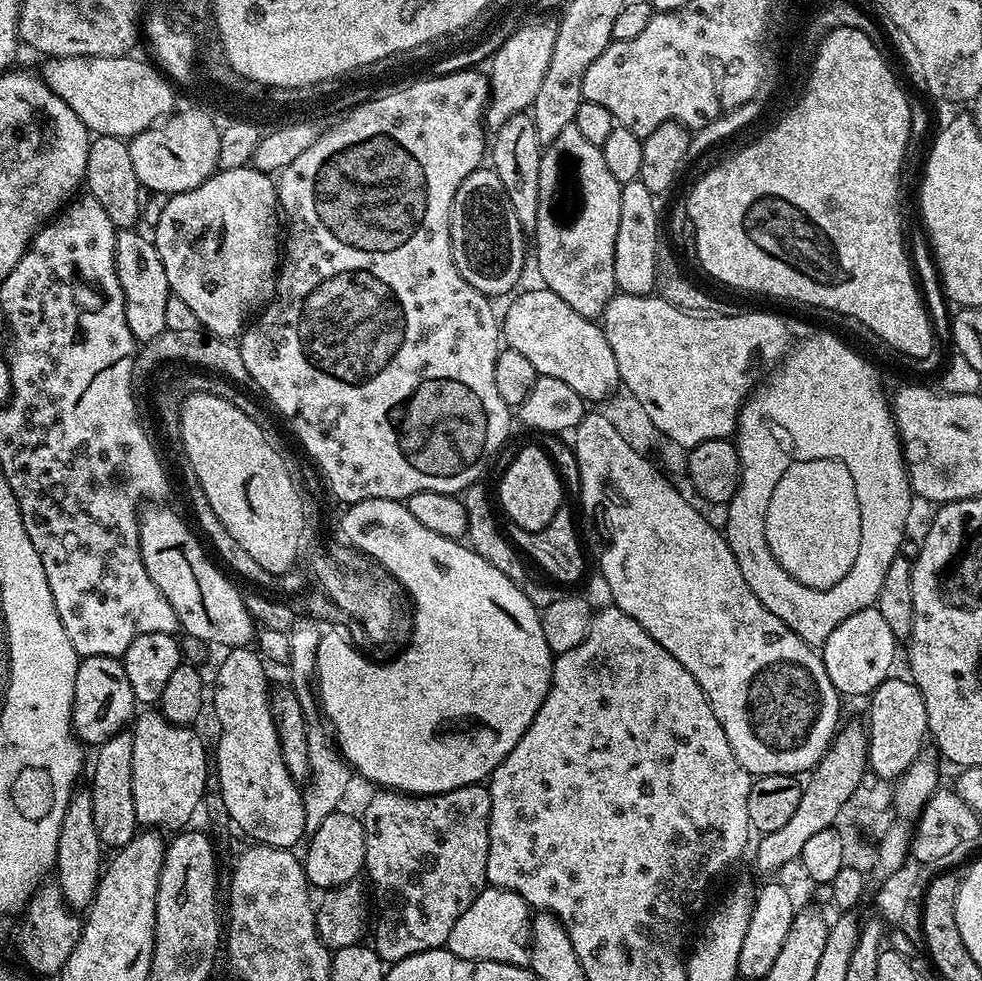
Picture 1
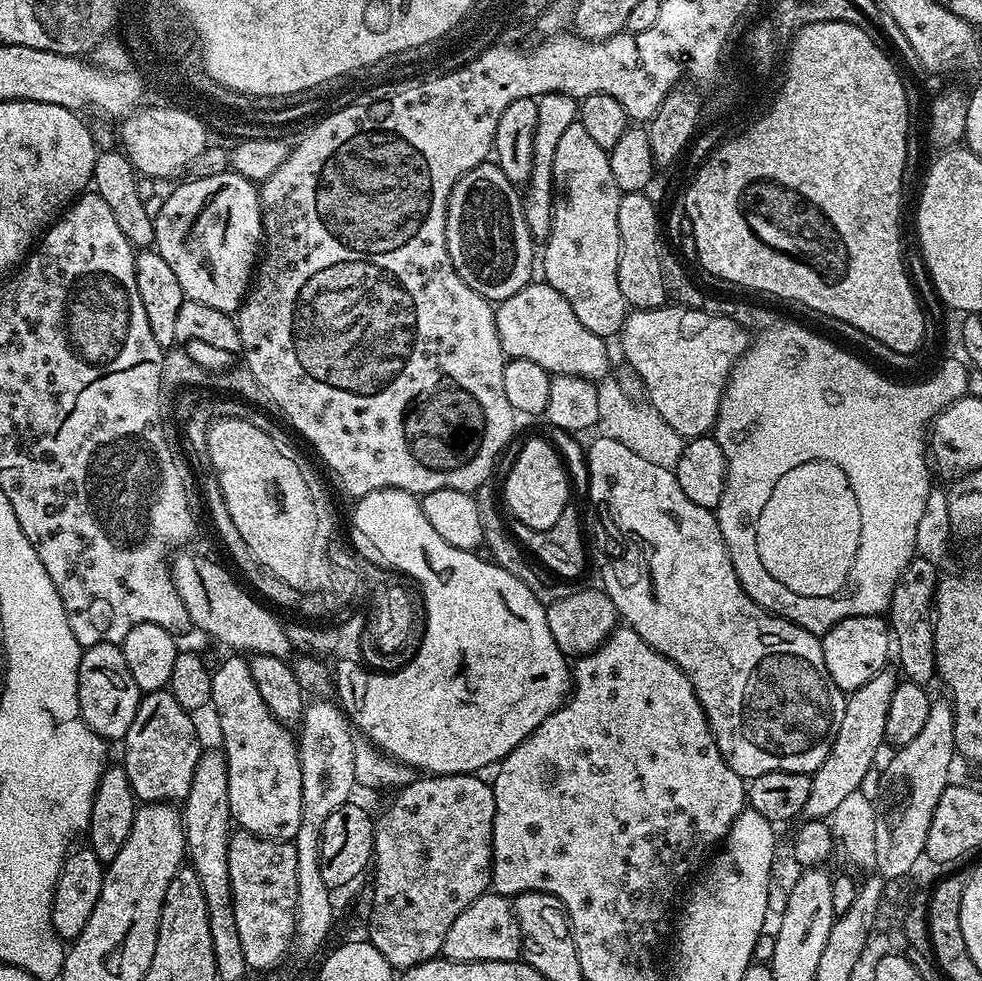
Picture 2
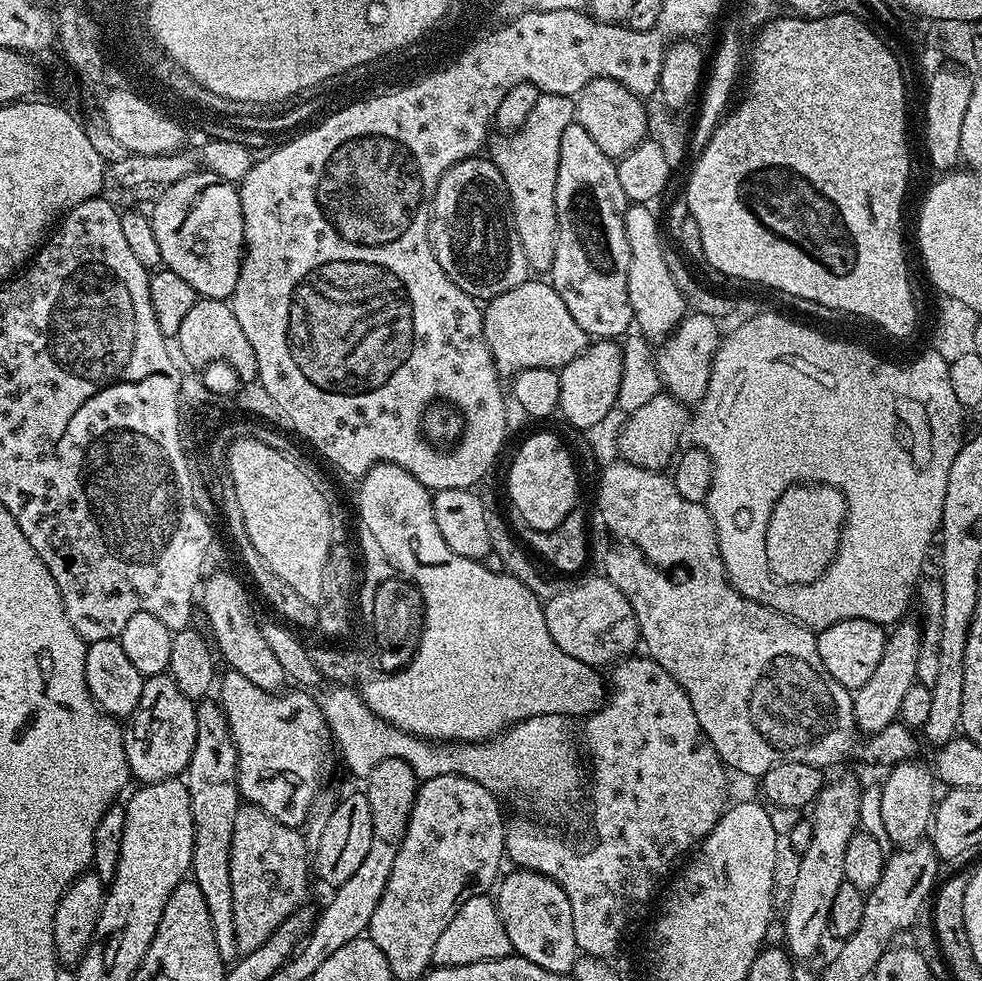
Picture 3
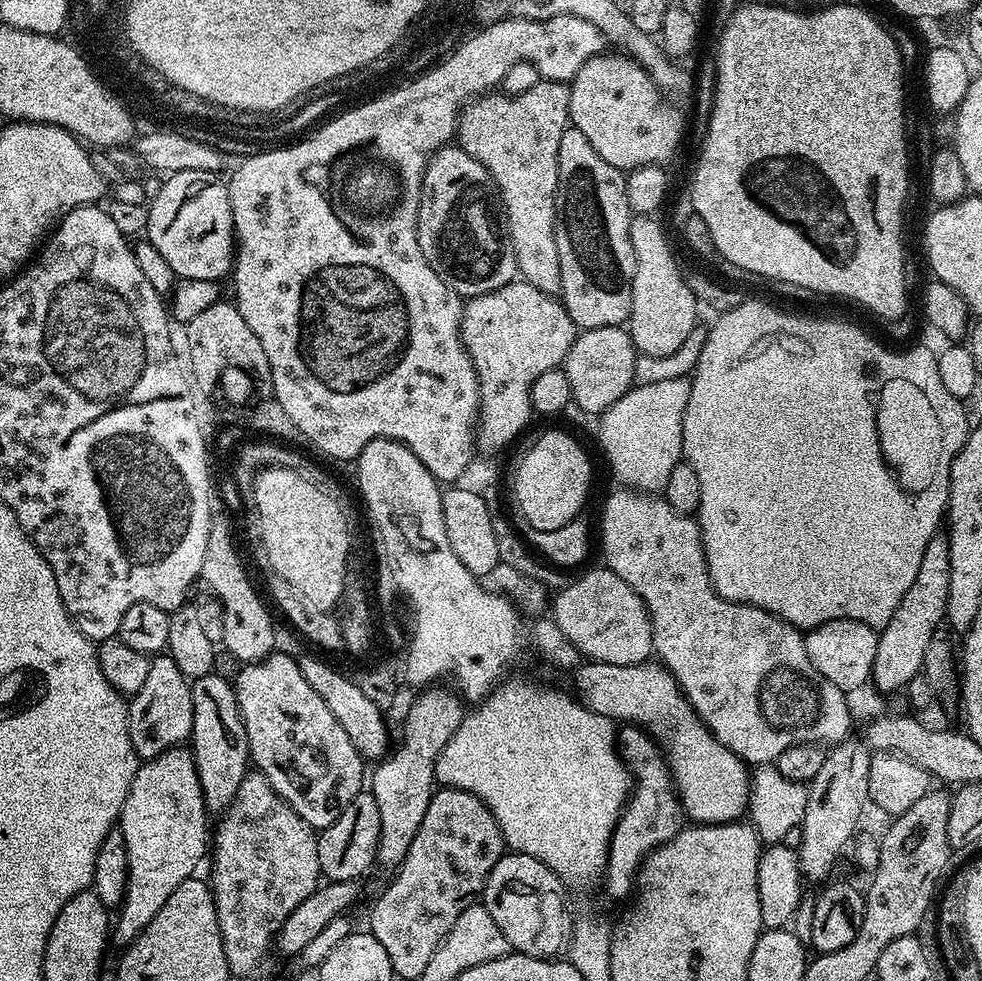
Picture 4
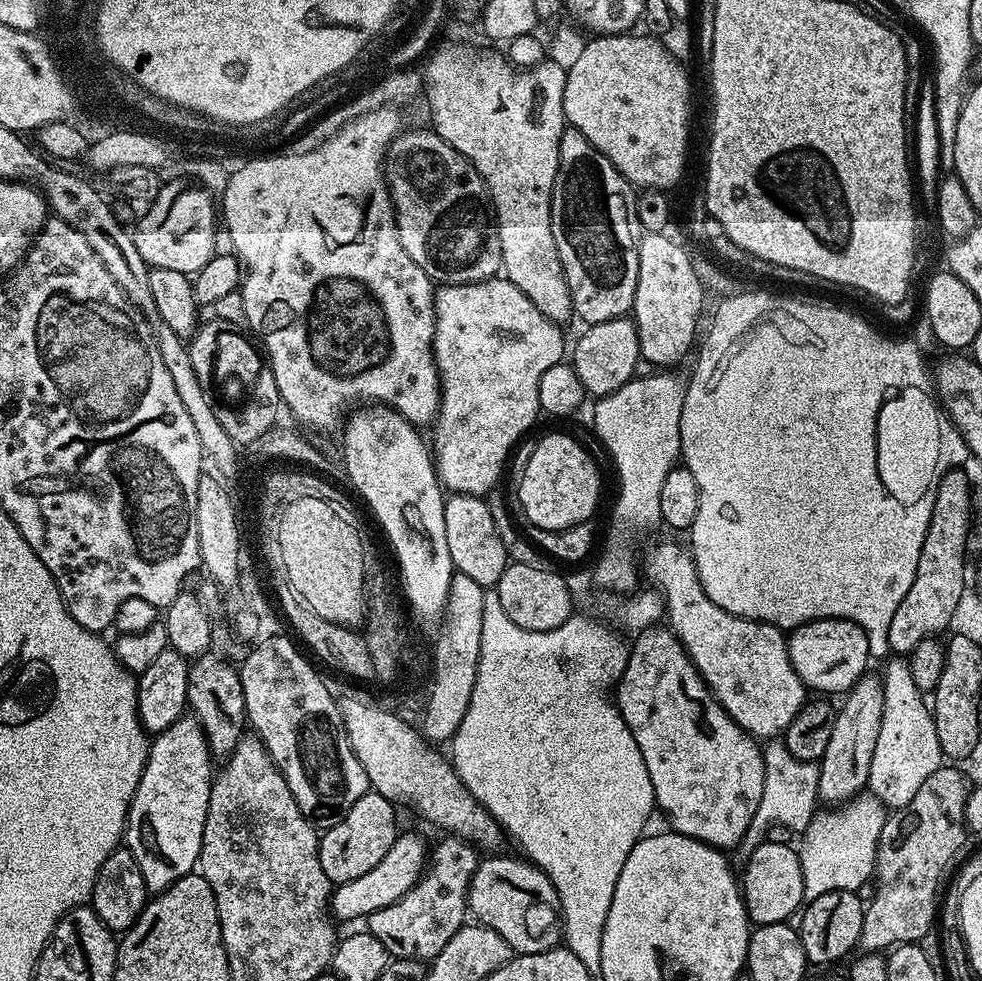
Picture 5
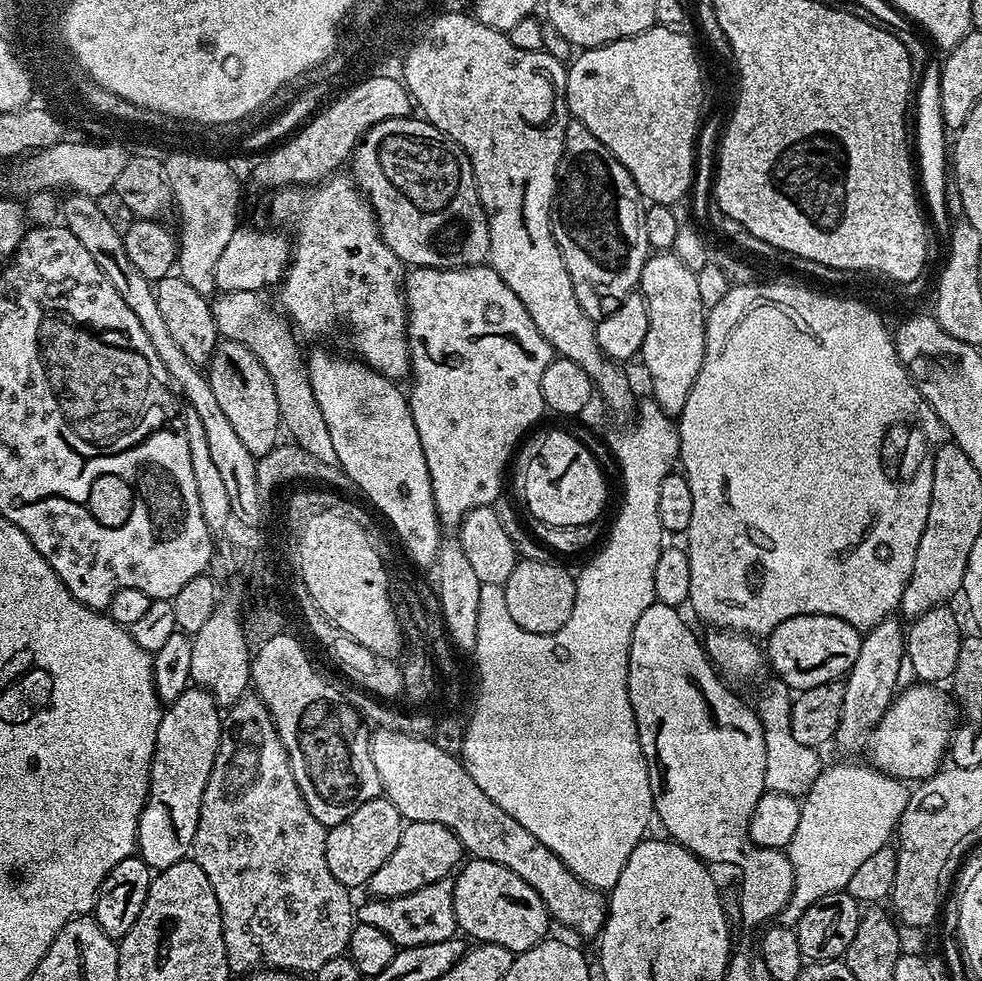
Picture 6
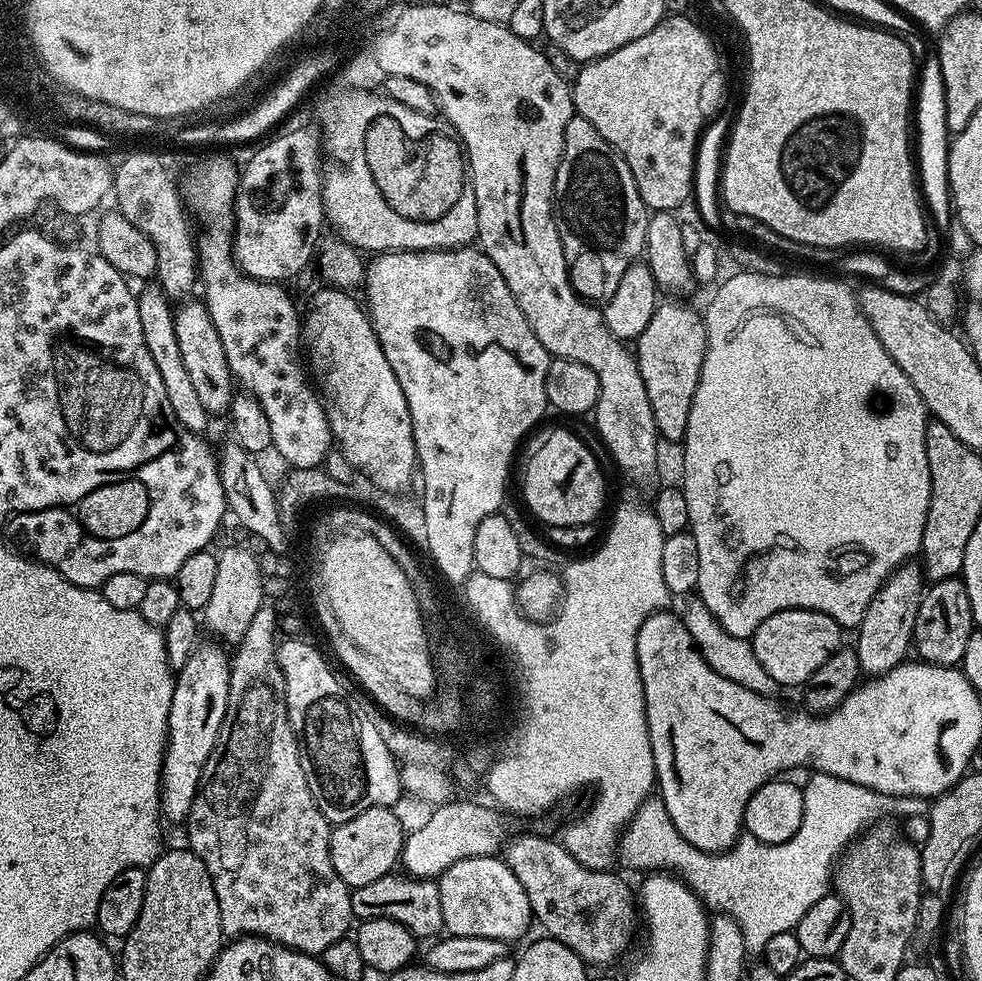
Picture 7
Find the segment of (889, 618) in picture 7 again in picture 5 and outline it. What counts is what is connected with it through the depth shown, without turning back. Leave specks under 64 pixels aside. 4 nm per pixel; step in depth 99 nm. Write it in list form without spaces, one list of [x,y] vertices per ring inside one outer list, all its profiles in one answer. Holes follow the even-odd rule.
[[[865,674],[848,689],[843,697],[844,705],[836,712],[836,721],[830,730],[830,742],[826,742],[826,754],[818,762],[820,777],[818,790],[820,800],[828,806],[840,806],[861,795],[868,783],[870,760],[878,739],[879,723],[882,721],[883,686],[879,675]]]

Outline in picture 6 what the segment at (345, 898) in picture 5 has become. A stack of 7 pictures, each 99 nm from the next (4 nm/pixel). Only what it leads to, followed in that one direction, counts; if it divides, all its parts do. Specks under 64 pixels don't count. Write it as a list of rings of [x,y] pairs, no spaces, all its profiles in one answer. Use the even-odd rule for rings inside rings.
[[[438,822],[405,823],[398,838],[398,846],[394,846],[394,854],[390,854],[390,858],[386,858],[382,867],[368,879],[367,891],[372,891],[369,893],[373,897],[389,900],[414,890],[422,890],[422,886],[430,886],[445,879],[461,863],[460,856],[462,857],[460,840],[446,826]]]

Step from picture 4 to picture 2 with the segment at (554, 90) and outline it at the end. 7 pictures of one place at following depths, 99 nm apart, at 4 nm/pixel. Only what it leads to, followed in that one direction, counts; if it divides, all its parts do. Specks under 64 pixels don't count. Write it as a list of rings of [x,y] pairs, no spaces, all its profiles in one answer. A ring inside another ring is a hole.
[[[548,92],[538,100],[538,126],[534,134],[534,150],[532,151],[532,170],[528,174],[528,182],[522,192],[524,217],[528,232],[534,238],[547,237],[552,229],[552,167],[554,166],[554,150],[558,150],[558,138],[562,138],[566,126],[577,123],[578,101],[575,96],[564,92]]]

